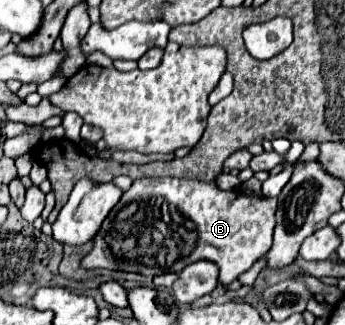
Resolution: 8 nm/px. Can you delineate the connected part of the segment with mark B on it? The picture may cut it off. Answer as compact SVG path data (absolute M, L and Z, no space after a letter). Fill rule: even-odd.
M140 178L134 180L132 188L126 190L102 222L98 234L94 236L92 250L82 258L82 268L96 270L122 270L138 272L142 276L160 276L166 272L180 272L188 264L198 260L210 260L218 266L218 282L228 284L246 272L254 262L258 262L272 246L272 232L276 226L276 198L248 196L244 192L224 192L214 182L200 182L194 178Z

